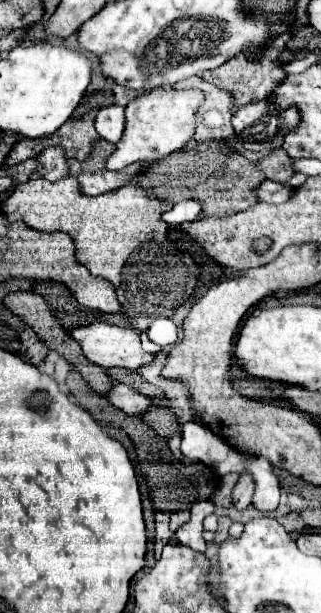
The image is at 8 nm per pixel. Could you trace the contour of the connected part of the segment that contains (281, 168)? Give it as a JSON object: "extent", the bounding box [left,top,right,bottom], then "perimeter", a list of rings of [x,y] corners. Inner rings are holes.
{"extent":[258,149,296,181],"perimeter":[[[276,149],[266,159],[260,159],[258,167],[266,175],[266,179],[272,179],[272,181],[288,181],[296,173],[294,167],[292,167],[292,161],[294,159],[286,151]]]}

